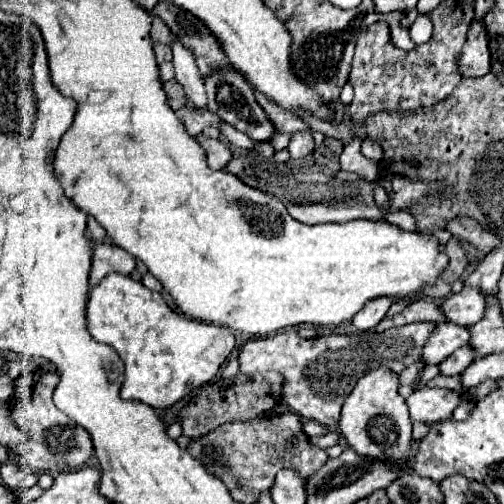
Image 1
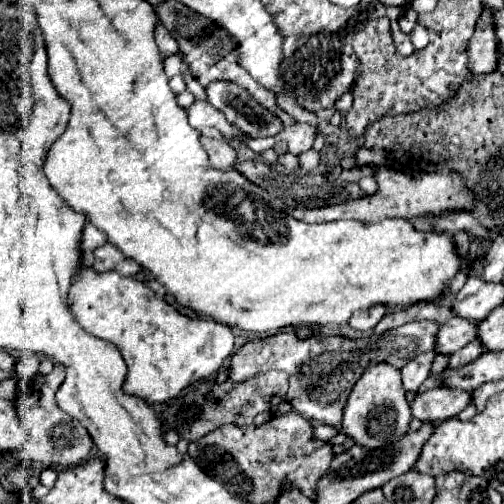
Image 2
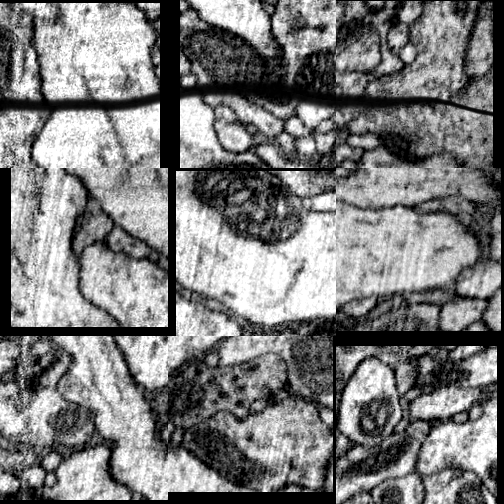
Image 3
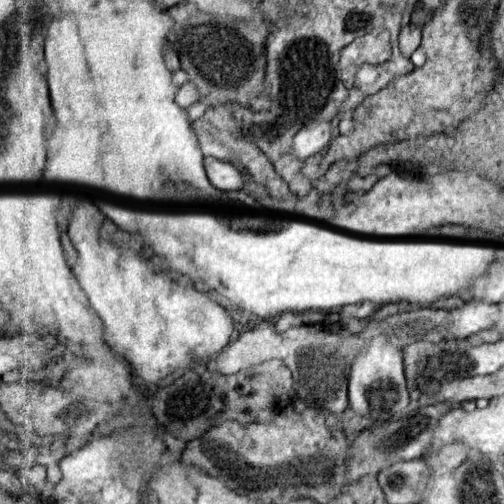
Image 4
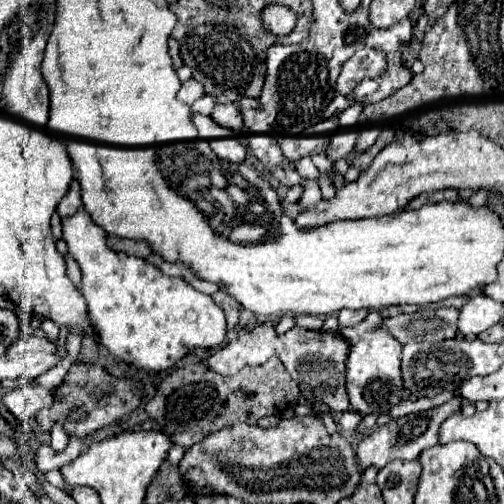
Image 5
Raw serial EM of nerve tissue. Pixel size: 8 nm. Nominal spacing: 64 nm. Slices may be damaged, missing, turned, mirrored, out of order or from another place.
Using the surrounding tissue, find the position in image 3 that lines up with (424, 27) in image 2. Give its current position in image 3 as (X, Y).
(412, 36)

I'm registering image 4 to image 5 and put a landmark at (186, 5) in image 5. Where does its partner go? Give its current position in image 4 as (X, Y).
(185, 7)

